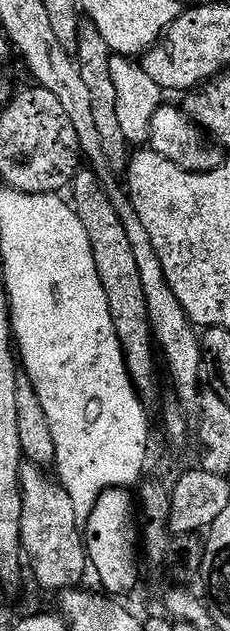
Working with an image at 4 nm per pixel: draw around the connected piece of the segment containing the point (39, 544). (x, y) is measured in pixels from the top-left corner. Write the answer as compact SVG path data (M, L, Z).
M30 463L20 471L23 502L21 503L21 541L29 573L43 589L54 595L82 586L83 576L89 573L87 542L81 522L73 511L69 491L51 477L46 468Z

